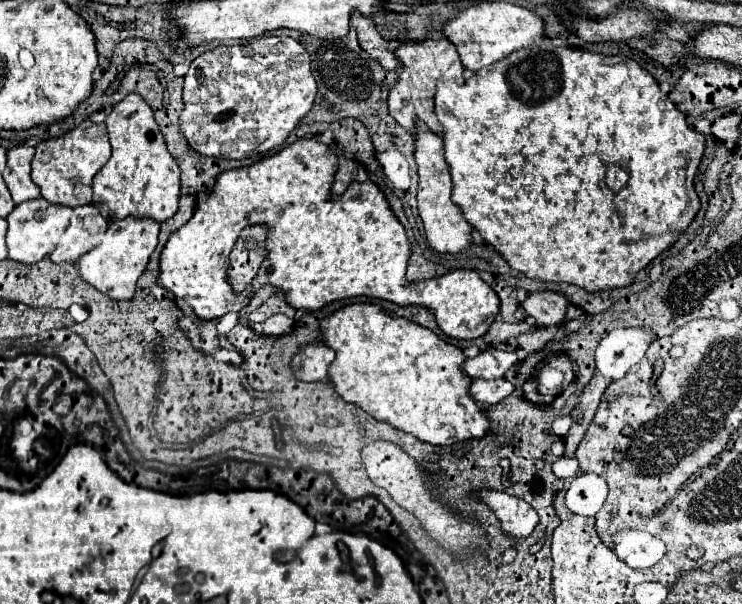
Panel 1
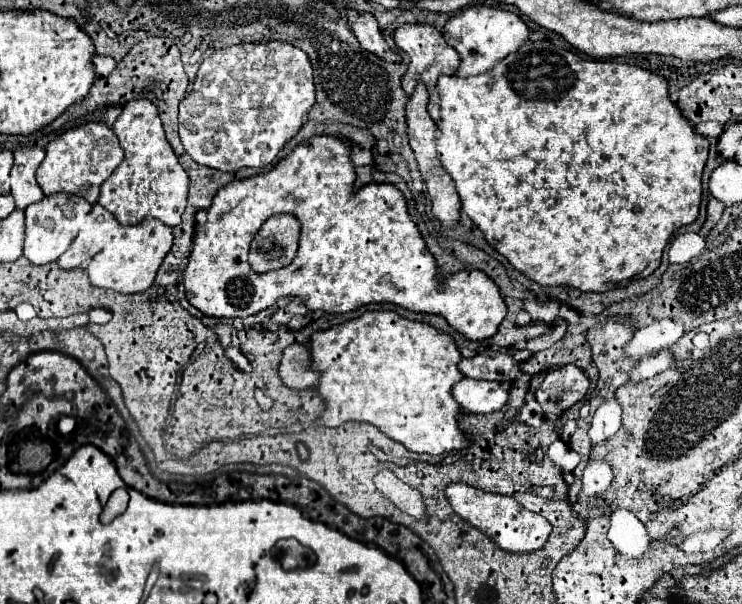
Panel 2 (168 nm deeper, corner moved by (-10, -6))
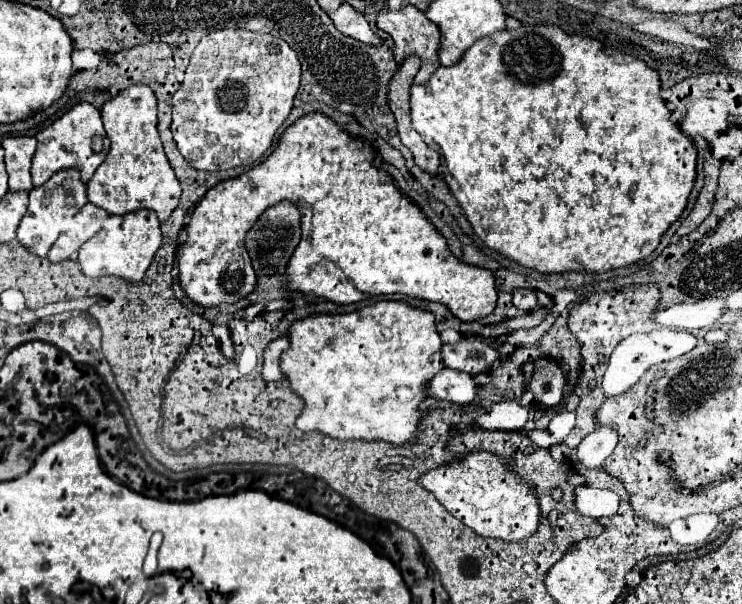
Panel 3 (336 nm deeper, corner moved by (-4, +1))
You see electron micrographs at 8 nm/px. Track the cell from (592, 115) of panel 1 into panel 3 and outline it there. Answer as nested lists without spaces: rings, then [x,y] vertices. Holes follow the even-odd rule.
[[[536,23],[536,25],[522,25],[518,29],[504,29],[504,31],[496,31],[488,37],[482,37],[478,39],[464,55],[462,59],[456,63],[456,65],[450,65],[450,67],[438,67],[432,77],[424,83],[424,85],[412,85],[410,87],[410,117],[412,117],[412,127],[416,133],[420,133],[420,137],[424,137],[424,141],[438,149],[440,151],[440,175],[444,177],[444,181],[448,183],[448,189],[452,191],[452,195],[458,199],[460,207],[466,211],[466,217],[468,221],[472,223],[476,235],[494,251],[510,257],[512,261],[524,265],[524,267],[530,267],[530,269],[536,269],[540,273],[562,273],[562,271],[610,271],[610,269],[618,269],[618,267],[624,267],[624,265],[630,265],[630,263],[636,263],[636,261],[642,261],[646,259],[660,243],[664,231],[680,217],[680,213],[686,209],[686,203],[688,203],[688,195],[692,191],[692,185],[694,185],[694,179],[696,179],[696,147],[692,141],[688,141],[688,137],[684,137],[684,133],[680,133],[678,125],[670,119],[670,111],[666,109],[664,101],[660,99],[660,77],[654,69],[650,69],[642,59],[636,59],[628,53],[616,53],[612,49],[604,49],[600,41],[592,39],[592,37],[586,37],[586,35],[568,35],[564,33],[560,27],[556,25],[548,25],[548,23]]]

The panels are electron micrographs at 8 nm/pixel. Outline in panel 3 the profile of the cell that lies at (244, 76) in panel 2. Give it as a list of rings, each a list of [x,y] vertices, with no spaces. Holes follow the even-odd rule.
[[[246,29],[208,33],[194,49],[186,79],[174,95],[170,129],[178,151],[202,171],[256,163],[290,115],[298,87],[300,61],[286,41]]]

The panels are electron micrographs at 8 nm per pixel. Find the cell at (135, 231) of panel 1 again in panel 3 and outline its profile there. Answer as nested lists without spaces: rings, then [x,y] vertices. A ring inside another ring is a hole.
[[[140,209],[126,215],[110,215],[106,225],[80,247],[78,263],[84,275],[88,277],[116,275],[128,281],[142,281],[160,243],[162,243],[160,221],[156,213],[152,213],[150,209]]]

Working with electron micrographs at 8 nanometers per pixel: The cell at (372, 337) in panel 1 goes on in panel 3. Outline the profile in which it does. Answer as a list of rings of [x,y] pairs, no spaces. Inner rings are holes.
[[[378,301],[346,315],[316,313],[294,321],[294,325],[290,325],[288,339],[290,347],[280,357],[280,369],[290,381],[292,391],[304,401],[304,411],[296,421],[298,429],[316,429],[340,441],[380,439],[398,445],[418,437],[418,405],[428,397],[426,381],[436,373],[436,369],[444,367],[440,353],[442,341],[430,311],[410,307],[402,301]]]

